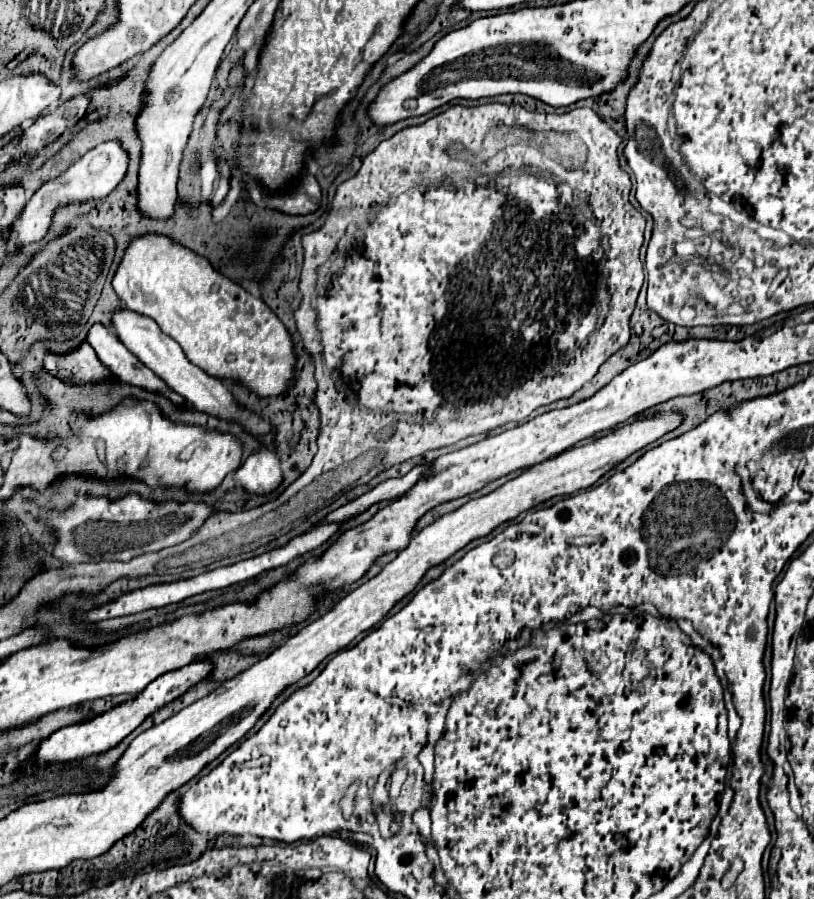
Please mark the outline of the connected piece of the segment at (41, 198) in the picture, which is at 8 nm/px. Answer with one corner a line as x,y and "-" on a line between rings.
104,142
100,146
96,146
94,150
90,150
84,158
80,158
74,166
70,166
60,178
44,184
24,206
24,210
20,212
20,216
16,218
16,224
10,232
8,238
8,248
6,252
16,252
18,248
26,246
26,244
34,244
40,242
46,232
48,226
52,222
52,214
56,208
74,202
74,200
90,200
90,198
104,198
108,196
124,178
128,168
128,156
124,152
124,148
120,146
120,142

